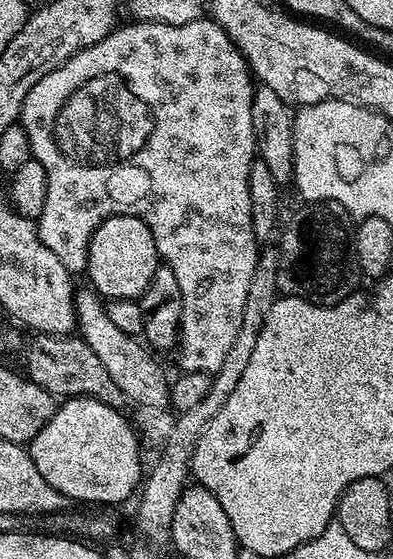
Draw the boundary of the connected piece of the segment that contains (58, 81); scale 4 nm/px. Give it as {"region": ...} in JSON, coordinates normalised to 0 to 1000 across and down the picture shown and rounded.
{"region":[[[517,30],[499,38],[478,38],[478,45],[417,45],[415,41],[366,41],[331,38],[280,57],[265,73],[234,81],[224,88],[193,93],[173,109],[163,109],[132,131],[102,138],[81,159],[71,159],[71,174],[61,174],[56,190],[56,227],[66,234],[66,250],[76,254],[79,279],[112,299],[122,317],[122,345],[107,379],[92,394],[97,422],[142,460],[183,488],[209,488],[219,481],[224,438],[234,417],[288,385],[341,385],[364,392],[387,410],[387,424],[397,431],[405,465],[448,488],[448,503],[458,503],[463,526],[463,589],[448,615],[455,658],[463,664],[517,664],[542,673],[560,660],[570,639],[588,628],[598,614],[601,596],[611,590],[613,569],[621,562],[621,538],[628,537],[631,510],[639,508],[644,483],[662,454],[662,435],[646,426],[641,403],[639,361],[631,345],[631,309],[651,283],[646,254],[646,225],[641,224],[641,174],[651,143],[626,104],[601,88],[601,81],[550,45],[542,34]]]}

